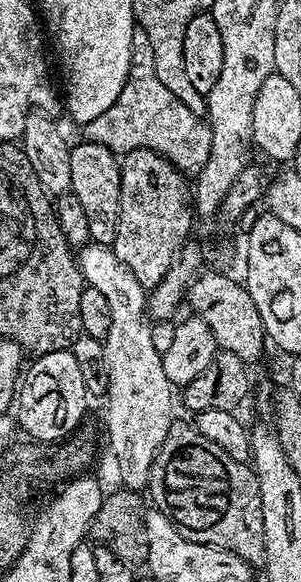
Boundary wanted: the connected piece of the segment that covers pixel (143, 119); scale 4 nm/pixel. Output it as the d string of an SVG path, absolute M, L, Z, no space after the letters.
M135 26L132 33L132 61L128 81L124 81L124 89L120 89L120 97L112 101L109 109L104 109L96 121L84 124L85 142L99 143L121 157L129 151L143 147L163 155L169 163L177 167L187 177L197 177L208 161L208 153L212 153L212 133L209 122L203 116L192 113L180 97L175 97L156 77L156 61L152 61L152 49L148 46L148 33Z

